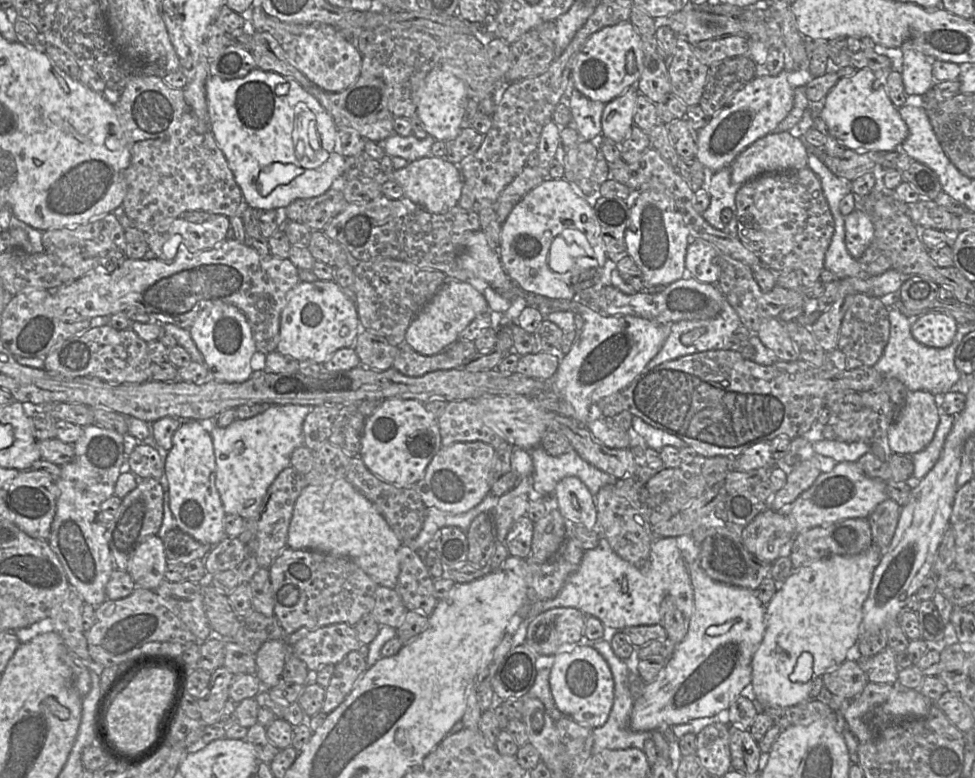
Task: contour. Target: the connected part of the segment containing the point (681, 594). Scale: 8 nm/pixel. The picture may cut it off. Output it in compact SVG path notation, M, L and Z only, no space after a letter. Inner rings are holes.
M601 537L594 549L584 552L579 568L566 580L556 597L533 602L528 616L519 623L512 636L512 647L525 643L529 624L547 610L575 608L586 616L598 618L605 628L623 631L627 627L661 624L660 606L666 597L671 597L689 621L693 614L693 589L676 537L655 538L649 561L642 568L620 558Z

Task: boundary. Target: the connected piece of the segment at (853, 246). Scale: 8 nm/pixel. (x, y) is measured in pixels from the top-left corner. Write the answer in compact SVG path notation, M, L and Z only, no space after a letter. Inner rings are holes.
M856 209L844 216L845 243L850 255L859 260L874 240L874 225L871 217Z

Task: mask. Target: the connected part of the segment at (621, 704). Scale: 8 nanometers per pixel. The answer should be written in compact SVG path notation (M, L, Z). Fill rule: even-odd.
M605 639L587 642L596 649L608 663L614 680L614 701L606 723L593 730L592 755L604 749L619 750L637 748L643 751L646 740L651 739L651 731L633 731L630 726L630 717L634 700L629 689L629 668L627 662L619 659L613 652L612 647Z

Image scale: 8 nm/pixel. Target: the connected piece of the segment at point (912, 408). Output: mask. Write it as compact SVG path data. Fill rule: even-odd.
M926 391L908 392L887 435L892 453L912 456L932 441L939 424L934 396Z

